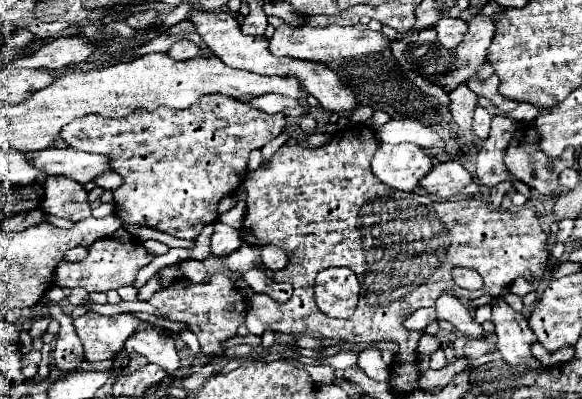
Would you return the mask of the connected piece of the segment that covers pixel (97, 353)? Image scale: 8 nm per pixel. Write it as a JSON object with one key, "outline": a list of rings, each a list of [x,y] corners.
{"outline":[[[85,313],[73,321],[77,335],[85,347],[87,361],[101,361],[113,359],[121,349],[125,339],[135,331],[139,319],[131,313],[121,315],[99,315],[99,313]]]}

